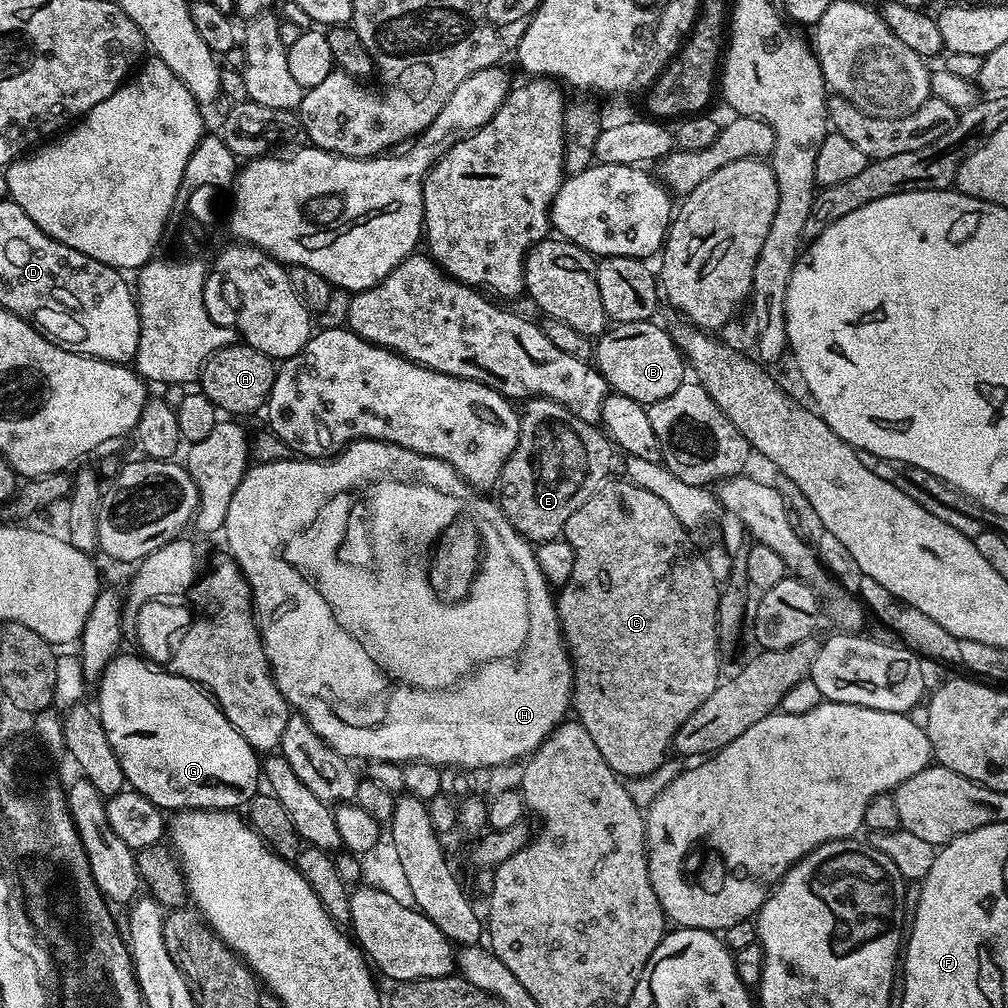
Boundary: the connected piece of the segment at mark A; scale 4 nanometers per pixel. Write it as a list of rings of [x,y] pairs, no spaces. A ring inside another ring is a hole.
[[[237,342],[227,348],[220,348],[207,360],[198,377],[198,384],[221,413],[233,412],[236,416],[248,416],[267,405],[276,369],[273,357]]]

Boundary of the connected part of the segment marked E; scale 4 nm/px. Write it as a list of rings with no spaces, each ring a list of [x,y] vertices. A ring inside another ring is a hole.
[[[545,396],[529,399],[525,404],[518,442],[506,466],[502,466],[498,503],[514,530],[538,545],[543,540],[557,539],[570,514],[609,479],[614,445],[597,425],[582,422],[582,418]]]

